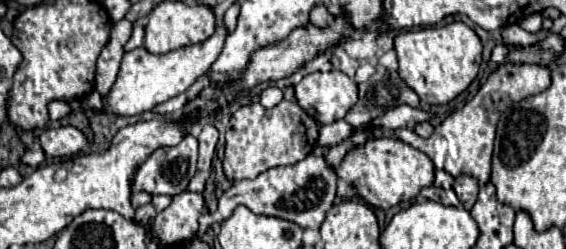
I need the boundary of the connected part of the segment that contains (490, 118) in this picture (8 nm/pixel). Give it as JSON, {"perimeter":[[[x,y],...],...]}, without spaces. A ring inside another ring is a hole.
{"perimeter":[[[504,63],[502,67],[498,67],[488,77],[488,81],[480,87],[476,97],[466,103],[464,109],[452,113],[448,119],[444,119],[434,129],[430,139],[422,139],[410,129],[398,129],[396,137],[402,139],[404,143],[412,145],[414,149],[426,153],[438,169],[444,169],[448,149],[450,149],[452,143],[456,143],[454,165],[458,165],[460,171],[468,169],[468,175],[476,177],[480,181],[480,185],[484,185],[490,179],[490,157],[492,157],[492,145],[494,145],[494,129],[496,129],[496,121],[498,121],[500,113],[504,111],[504,107],[508,107],[516,101],[522,101],[524,97],[530,97],[536,91],[548,89],[548,85],[550,85],[550,69],[544,69],[540,65],[510,65],[510,63]],[[464,159],[466,159],[466,165],[462,165]]]}

